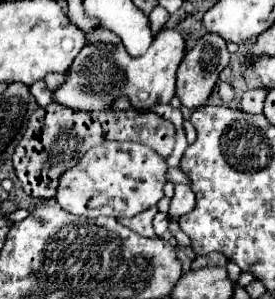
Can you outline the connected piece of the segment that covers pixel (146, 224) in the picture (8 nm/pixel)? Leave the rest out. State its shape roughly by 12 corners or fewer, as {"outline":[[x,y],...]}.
{"outline":[[158,208],[118,220],[140,236],[156,238],[152,228]]}

